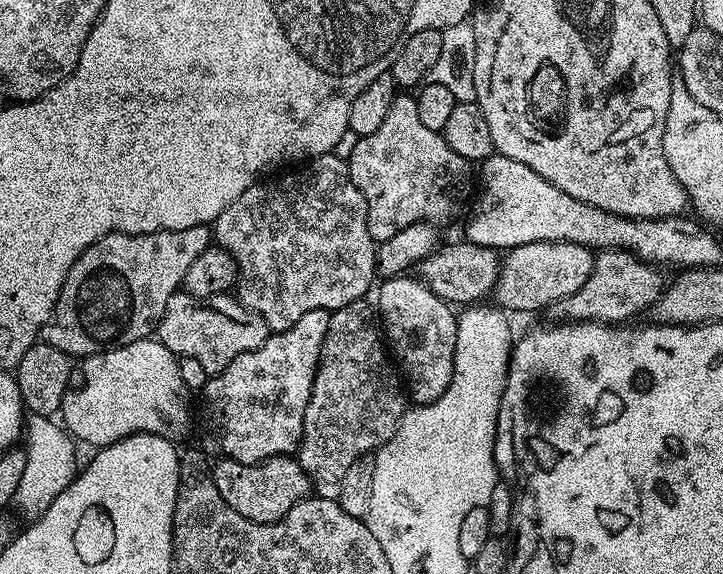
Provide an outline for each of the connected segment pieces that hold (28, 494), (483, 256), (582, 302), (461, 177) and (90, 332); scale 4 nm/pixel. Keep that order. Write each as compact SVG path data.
M27 411L24 417L24 449L27 454L26 469L15 491L13 507L18 508L27 519L40 516L53 504L58 496L73 481L80 470L80 461L76 454L78 449L75 439L67 429L51 417Z
M461 242L461 244L448 244L431 252L420 265L418 265L418 278L438 298L442 298L450 306L476 306L481 303L484 295L491 293L496 286L496 279L500 277L501 253L494 248L478 246Z
M606 248L595 253L596 261L586 286L574 290L566 298L554 302L546 310L547 319L552 322L579 322L592 320L596 324L623 325L631 316L646 312L660 299L666 287L666 279L659 267L639 260L633 252L621 248Z
M397 94L390 102L390 111L374 134L366 134L355 141L352 153L347 153L348 169L354 186L362 190L368 207L368 229L373 240L379 242L406 230L406 226L425 222L448 220L460 208L460 203L474 188L474 168L462 154L454 154L441 133L428 129L418 118L418 102L415 95Z
M207 224L190 226L186 230L166 230L165 232L151 232L150 234L138 234L137 236L126 234L125 232L111 232L109 236L103 236L101 240L91 244L68 271L68 277L58 294L58 302L52 311L52 319L44 326L42 333L43 343L62 350L67 356L83 358L85 356L93 356L99 352L107 352L108 349L115 348L118 344L129 344L130 342L149 339L157 331L160 319L164 317L164 311L170 302L170 298L183 285L186 278L186 270L190 270L190 262L194 262L194 258L198 258L198 254L202 254L202 250L209 248L213 240L213 229Z

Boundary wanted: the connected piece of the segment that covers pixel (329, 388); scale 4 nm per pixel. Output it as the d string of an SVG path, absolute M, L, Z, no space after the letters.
M367 299L356 300L331 313L330 326L326 330L320 361L316 367L310 402L306 406L298 459L302 470L308 476L311 491L327 500L338 498L342 490L342 478L346 475L348 467L354 466L358 458L375 453L377 448L381 448L390 438L394 438L398 422L402 422L406 411L405 385L386 351L386 344L378 327L377 313L373 305L371 308L368 303Z

